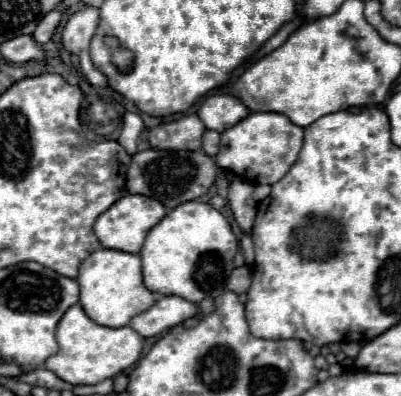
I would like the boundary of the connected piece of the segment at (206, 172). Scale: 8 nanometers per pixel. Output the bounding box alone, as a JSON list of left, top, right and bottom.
[126,148,226,208]

